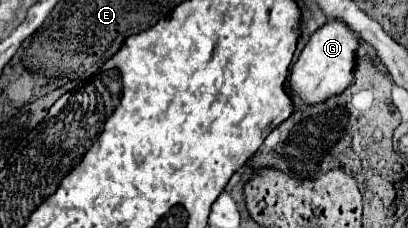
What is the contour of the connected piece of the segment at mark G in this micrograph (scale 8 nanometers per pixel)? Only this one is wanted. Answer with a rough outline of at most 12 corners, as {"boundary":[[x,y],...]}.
{"boundary":[[327,20],[289,76],[305,104],[353,80],[361,38]]}

